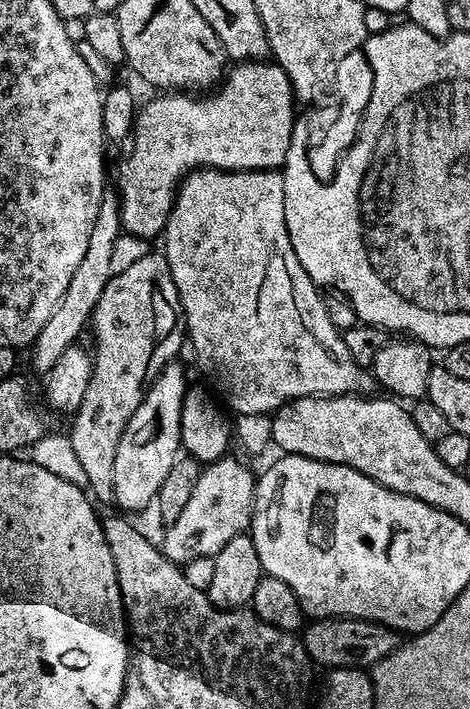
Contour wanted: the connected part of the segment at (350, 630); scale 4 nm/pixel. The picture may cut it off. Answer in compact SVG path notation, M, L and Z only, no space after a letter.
M334 616L313 619L303 629L302 643L308 652L309 661L316 666L321 664L324 670L334 668L368 670L381 664L390 653L396 651L402 643L402 636L395 628L387 628L384 624L375 624L372 620Z

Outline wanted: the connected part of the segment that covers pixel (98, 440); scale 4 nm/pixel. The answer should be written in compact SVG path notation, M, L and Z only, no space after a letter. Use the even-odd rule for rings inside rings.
M149 250L138 262L119 269L106 282L106 290L102 290L102 298L98 298L98 306L92 311L90 336L96 343L92 352L92 381L86 390L86 398L82 398L82 406L71 417L70 435L74 454L78 454L78 462L82 462L82 470L86 470L88 488L97 501L111 501L116 494L114 478L114 454L122 434L126 430L126 422L138 410L150 380L148 367L152 364L152 355L156 352L156 344L164 348L168 358L176 358L180 347L186 344L184 311L180 305L180 295L176 292L174 278L170 274L168 259L159 251Z

